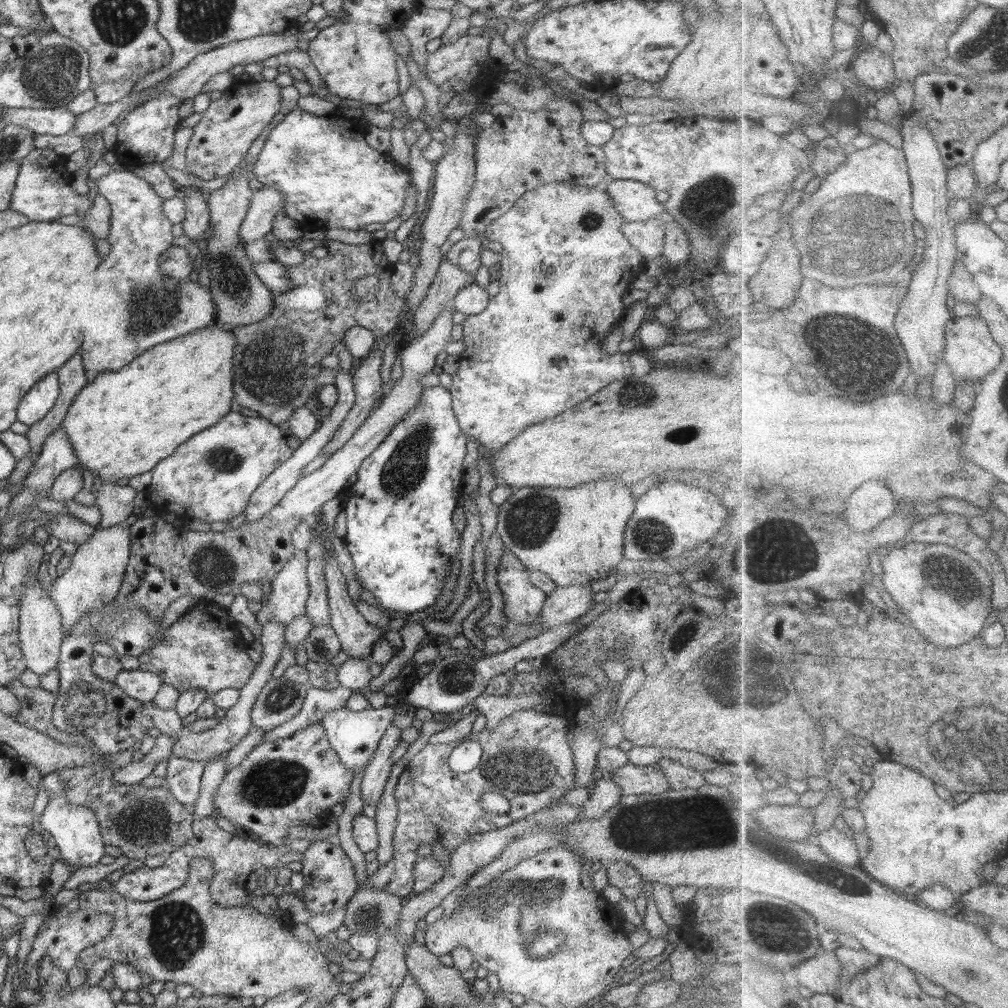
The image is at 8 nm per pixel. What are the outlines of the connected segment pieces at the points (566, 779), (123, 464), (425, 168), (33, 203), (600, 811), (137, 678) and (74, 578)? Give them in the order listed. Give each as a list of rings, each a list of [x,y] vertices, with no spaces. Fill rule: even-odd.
[[[536,708],[524,709],[519,711],[514,711],[510,716],[504,718],[498,725],[496,725],[492,729],[485,728],[483,731],[478,733],[470,733],[466,736],[460,738],[460,740],[455,740],[454,742],[450,742],[450,744],[430,744],[428,743],[418,754],[415,754],[412,757],[412,760],[409,761],[407,764],[407,770],[404,770],[402,774],[400,774],[400,778],[398,778],[398,783],[396,784],[396,789],[394,790],[394,797],[396,798],[397,808],[399,810],[398,814],[398,824],[394,829],[394,838],[393,838],[393,848],[394,848],[394,858],[386,864],[386,866],[382,866],[376,870],[376,872],[371,876],[368,877],[366,883],[364,885],[368,885],[370,888],[386,891],[390,894],[396,895],[401,897],[402,899],[406,899],[410,897],[412,893],[414,893],[414,889],[412,888],[412,874],[413,874],[413,867],[414,863],[418,859],[418,847],[422,844],[429,844],[435,843],[438,841],[440,846],[444,847],[444,849],[448,850],[448,855],[452,854],[454,849],[458,847],[458,845],[462,844],[462,842],[468,840],[468,838],[472,837],[473,835],[479,833],[486,833],[491,832],[494,829],[502,829],[503,827],[509,826],[513,822],[518,820],[522,820],[529,815],[535,814],[540,810],[546,809],[548,806],[552,806],[556,804],[556,802],[563,797],[567,792],[573,790],[574,788],[574,773],[576,773],[575,762],[574,762],[574,755],[571,751],[571,746],[568,741],[566,741],[566,734],[570,726],[568,725],[568,721],[566,721],[566,717],[564,716],[554,716],[552,714],[547,714],[546,712],[542,712],[537,710]],[[465,740],[474,740],[479,742],[482,745],[483,753],[482,753],[482,760],[478,763],[478,766],[474,768],[471,772],[466,773],[456,773],[453,772],[448,767],[448,757],[450,753],[456,746],[458,746],[461,742]],[[488,793],[496,793],[502,795],[502,797],[506,797],[508,799],[508,803],[510,803],[510,810],[506,813],[503,819],[497,819],[492,814],[488,814],[482,806],[480,806],[480,797],[484,794]]]
[[[213,323],[206,329],[150,348],[118,372],[104,372],[96,376],[94,382],[76,394],[61,422],[79,464],[98,474],[103,481],[117,482],[120,478],[132,478],[150,472],[194,434],[214,426],[231,411],[234,344],[238,343],[229,328]]]
[[[416,142],[409,146],[409,164],[407,168],[410,171],[412,183],[417,187],[419,192],[415,209],[418,220],[423,217],[428,205],[429,181],[433,175],[434,168],[433,164],[429,164],[426,158],[424,158],[422,150],[416,150],[414,146],[416,146]]]
[[[49,148],[32,149],[19,161],[19,173],[11,192],[9,208],[21,212],[29,222],[56,221],[70,214],[84,215],[94,202],[87,195],[80,195],[72,189],[74,174],[67,170],[66,157]]]
[[[600,778],[593,783],[594,790],[589,793],[590,798],[582,806],[582,819],[598,819],[604,816],[610,808],[614,807],[624,795],[620,786],[612,780]]]
[[[142,669],[125,670],[116,675],[116,686],[132,698],[142,702],[152,702],[158,690],[162,688],[163,680],[155,672]]]
[[[126,523],[118,526],[98,527],[84,544],[71,556],[72,564],[62,576],[51,582],[49,597],[61,612],[62,630],[71,634],[78,621],[91,610],[102,608],[115,599],[122,588],[125,570],[130,558],[130,531]]]

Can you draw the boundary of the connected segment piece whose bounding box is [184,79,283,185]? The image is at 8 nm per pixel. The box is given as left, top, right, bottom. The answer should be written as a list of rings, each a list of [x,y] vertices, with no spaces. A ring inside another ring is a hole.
[[[236,81],[224,95],[211,102],[202,112],[200,122],[193,126],[193,136],[186,149],[186,170],[208,184],[215,185],[235,171],[252,141],[272,120],[282,105],[282,90],[274,81]]]

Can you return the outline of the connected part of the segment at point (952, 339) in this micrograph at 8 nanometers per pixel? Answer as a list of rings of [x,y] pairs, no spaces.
[[[966,316],[966,318],[956,317],[949,324],[947,334],[948,344],[945,352],[945,359],[950,368],[954,368],[956,376],[960,380],[982,380],[988,374],[992,374],[1004,360],[1005,348],[993,336],[989,323],[980,316]]]

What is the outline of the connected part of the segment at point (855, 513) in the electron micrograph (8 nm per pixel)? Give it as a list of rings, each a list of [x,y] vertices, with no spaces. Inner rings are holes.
[[[884,482],[864,484],[852,498],[846,512],[848,524],[858,532],[874,530],[900,512],[895,494]]]

